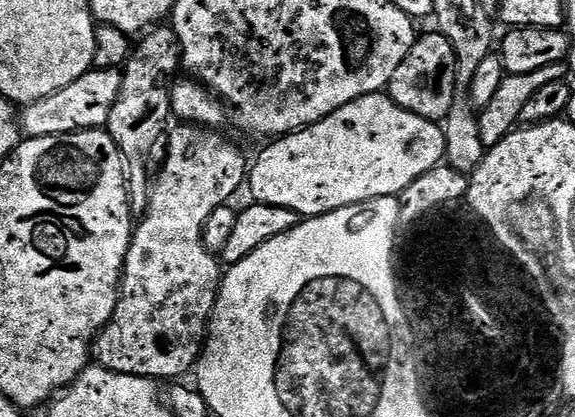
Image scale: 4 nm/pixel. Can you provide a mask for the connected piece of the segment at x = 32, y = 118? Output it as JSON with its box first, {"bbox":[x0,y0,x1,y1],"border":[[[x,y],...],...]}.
{"bbox":[18,67,124,137],"border":[[[93,67],[86,75],[82,75],[82,79],[74,79],[70,87],[62,87],[62,91],[46,95],[46,99],[38,99],[33,105],[23,106],[18,117],[23,136],[49,137],[59,133],[77,133],[80,129],[104,129],[120,94],[123,78],[124,74],[119,69]]]}

